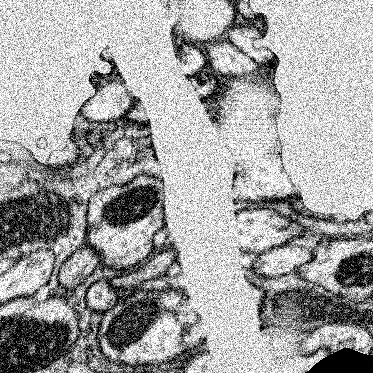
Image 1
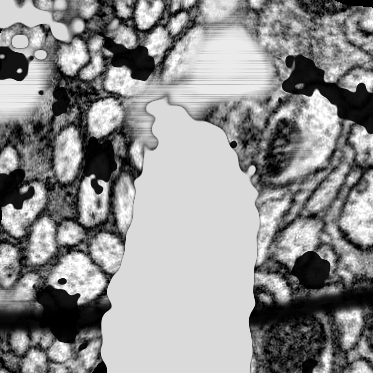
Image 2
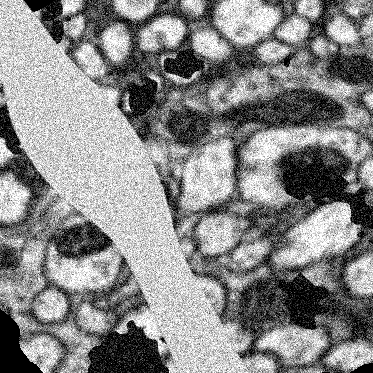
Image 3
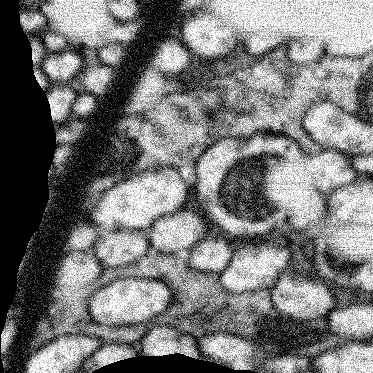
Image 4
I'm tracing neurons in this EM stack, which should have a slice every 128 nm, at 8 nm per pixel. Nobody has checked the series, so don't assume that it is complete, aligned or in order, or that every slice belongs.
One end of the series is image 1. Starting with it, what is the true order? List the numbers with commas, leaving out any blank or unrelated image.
1, 3, 2, 4

